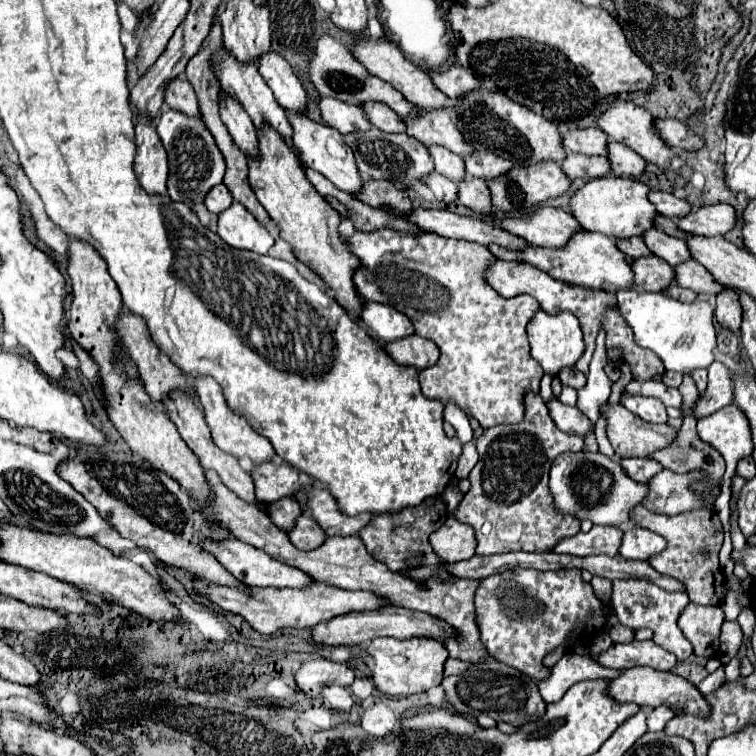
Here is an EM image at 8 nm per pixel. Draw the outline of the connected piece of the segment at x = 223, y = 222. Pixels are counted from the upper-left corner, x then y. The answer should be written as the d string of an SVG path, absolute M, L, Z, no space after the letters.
M232 202L230 208L218 214L218 236L232 248L258 254L268 254L274 244L272 234L240 202Z

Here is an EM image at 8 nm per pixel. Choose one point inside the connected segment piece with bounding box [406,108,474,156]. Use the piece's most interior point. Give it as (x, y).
(438, 127)

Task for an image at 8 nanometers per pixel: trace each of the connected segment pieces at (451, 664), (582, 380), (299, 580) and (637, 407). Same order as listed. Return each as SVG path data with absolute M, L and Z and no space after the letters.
M448 658L446 660L446 668L444 668L444 674L460 674L464 670L470 668L470 662L462 662L462 660L456 660L456 658Z
M562 370L560 372L560 382L564 384L564 386L572 386L574 390L580 390L580 388L584 388L586 386L586 374L582 374L582 372L578 372L578 370Z
M206 538L206 540L202 540L202 544L204 544L204 548L206 548L208 552L212 552L212 554L216 556L216 560L218 560L228 572L232 572L240 582L244 582L244 584L248 584L248 586L254 586L254 588L256 588L256 586L306 588L306 586L312 586L312 584L314 584L314 578L312 578L310 574L302 572L300 568L292 568L292 566L288 566L288 564L282 564L282 562L270 558L266 552L262 552L262 550L250 546L250 544L244 544L244 542L236 540L236 538L232 538L232 540L222 540L222 542L218 542L218 544Z
M622 396L622 406L626 406L630 412L640 416L644 422L654 422L654 424L666 424L668 414L666 406L658 398L646 398L646 396Z

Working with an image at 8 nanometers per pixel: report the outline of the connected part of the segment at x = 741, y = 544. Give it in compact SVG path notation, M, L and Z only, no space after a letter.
M737 522L731 524L730 536L732 539L733 549L741 550L746 546L746 539L742 534Z

